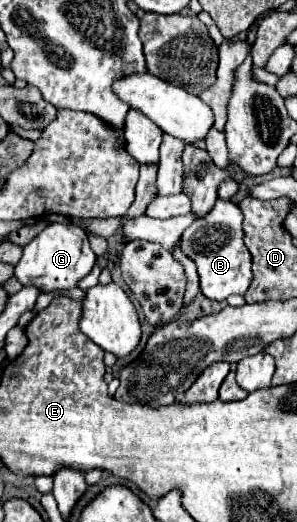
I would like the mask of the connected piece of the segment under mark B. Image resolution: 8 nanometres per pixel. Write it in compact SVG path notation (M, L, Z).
M217 201L209 215L193 221L183 237L181 249L197 265L201 293L213 301L225 301L229 295L245 295L251 285L251 255L243 243L243 215L231 201Z

